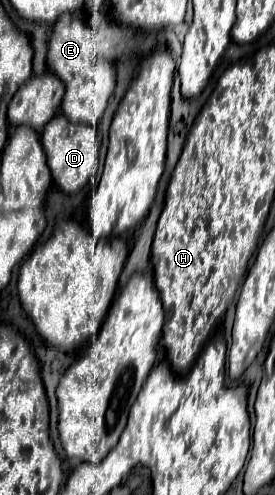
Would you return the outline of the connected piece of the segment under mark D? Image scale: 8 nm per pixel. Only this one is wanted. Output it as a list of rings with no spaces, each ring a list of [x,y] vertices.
[[[57,115],[43,127],[41,133],[41,143],[47,155],[47,165],[51,169],[51,175],[55,183],[65,191],[65,193],[77,193],[81,191],[91,175],[97,173],[97,133],[93,127],[87,127],[87,123],[69,123],[65,115]]]

